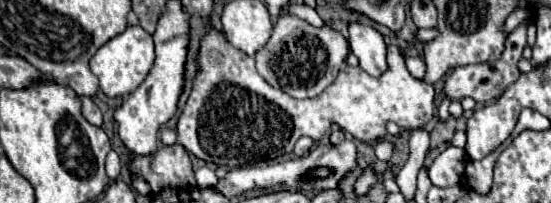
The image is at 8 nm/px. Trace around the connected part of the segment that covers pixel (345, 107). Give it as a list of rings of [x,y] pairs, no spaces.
[[[213,26],[201,38],[201,50],[197,56],[197,64],[199,64],[199,72],[195,76],[191,94],[189,94],[185,108],[177,122],[177,142],[183,144],[197,158],[201,158],[205,162],[213,162],[217,166],[225,166],[225,168],[251,166],[251,164],[269,162],[279,156],[291,154],[293,144],[301,136],[309,136],[311,140],[319,142],[329,132],[331,124],[341,126],[341,130],[345,130],[347,134],[351,134],[357,140],[373,142],[373,140],[381,140],[387,136],[385,124],[389,120],[399,124],[403,130],[413,130],[413,128],[423,128],[433,116],[433,100],[435,100],[433,86],[425,84],[423,80],[417,80],[409,74],[409,70],[405,66],[405,56],[397,46],[387,46],[387,70],[381,76],[373,78],[373,76],[365,74],[365,70],[359,66],[355,66],[355,68],[345,66],[339,72],[339,76],[335,78],[335,82],[327,90],[323,90],[321,96],[303,98],[303,100],[291,98],[283,90],[275,90],[273,86],[269,86],[259,76],[259,72],[255,68],[255,60],[251,56],[243,54],[241,50],[235,50],[225,40],[223,32],[215,30]]]

